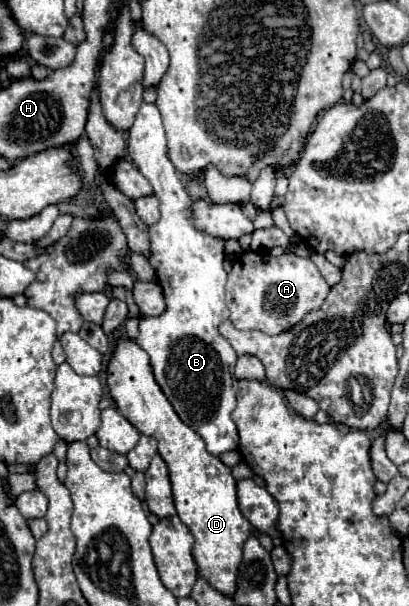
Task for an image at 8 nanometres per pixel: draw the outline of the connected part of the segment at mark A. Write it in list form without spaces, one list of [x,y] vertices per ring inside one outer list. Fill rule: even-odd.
[[[248,251],[234,261],[232,271],[228,273],[226,305],[236,329],[258,329],[266,335],[280,335],[300,323],[308,311],[318,309],[328,291],[330,285],[310,259],[292,253],[272,257],[268,253]]]

